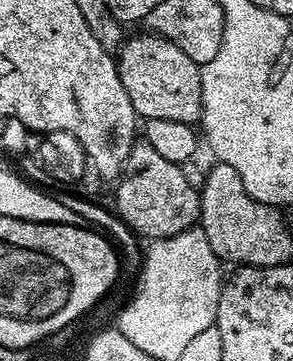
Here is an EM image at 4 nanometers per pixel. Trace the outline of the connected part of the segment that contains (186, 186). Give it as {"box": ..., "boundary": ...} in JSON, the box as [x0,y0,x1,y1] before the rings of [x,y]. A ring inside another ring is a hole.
{"box":[115,140,201,239],"boundary":[[[134,140],[123,166],[124,176],[115,185],[116,216],[141,239],[174,237],[194,228],[201,215],[201,195],[198,186],[189,182],[185,171],[182,166],[171,163],[171,159],[163,159],[151,143]]]}

